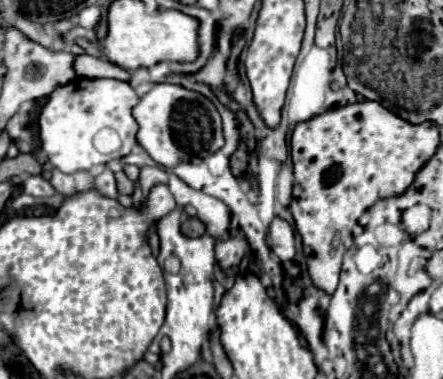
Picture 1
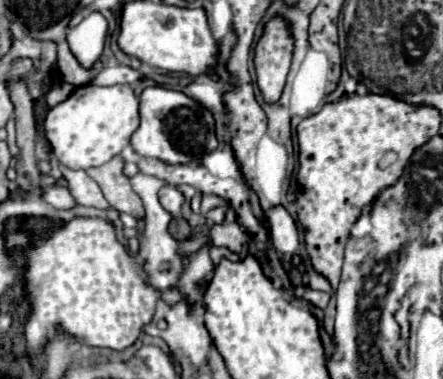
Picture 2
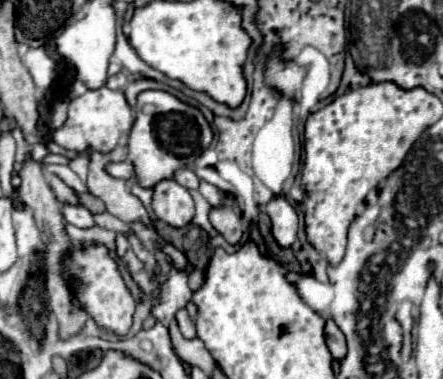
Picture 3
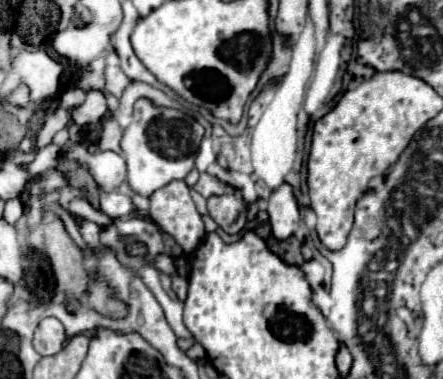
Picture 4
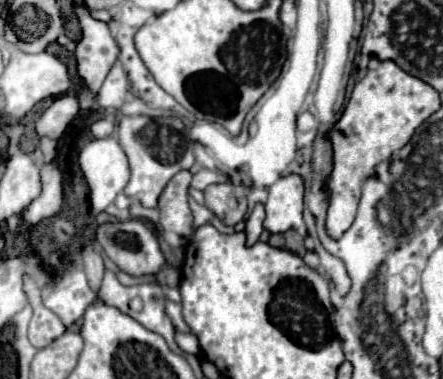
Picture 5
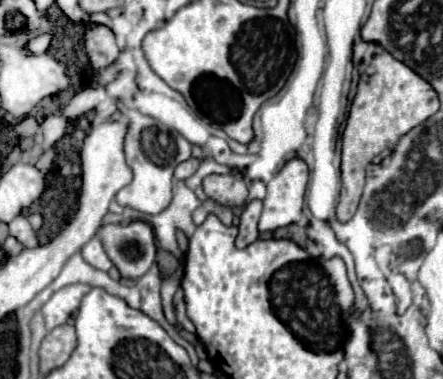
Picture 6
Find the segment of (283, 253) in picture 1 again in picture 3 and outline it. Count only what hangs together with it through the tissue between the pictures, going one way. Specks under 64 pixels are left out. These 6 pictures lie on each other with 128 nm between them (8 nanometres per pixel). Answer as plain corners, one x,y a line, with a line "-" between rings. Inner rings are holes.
280,194
272,198
266,204
266,212
272,218
272,234
276,242
282,248
292,246
296,240
296,232
298,232
298,216
296,216
296,210
286,200
286,196

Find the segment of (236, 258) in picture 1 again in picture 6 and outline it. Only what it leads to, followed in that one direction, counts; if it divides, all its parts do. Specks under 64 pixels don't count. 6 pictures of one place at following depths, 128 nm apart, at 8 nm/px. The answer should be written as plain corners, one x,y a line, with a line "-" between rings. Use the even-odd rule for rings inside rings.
210,174
204,178
204,192
208,198
228,204
228,206
240,206
248,198
248,184
238,174

